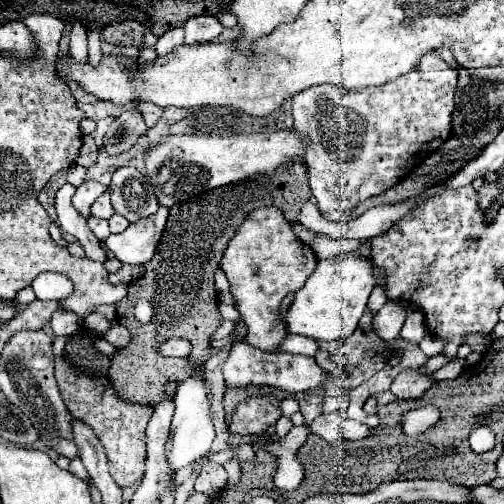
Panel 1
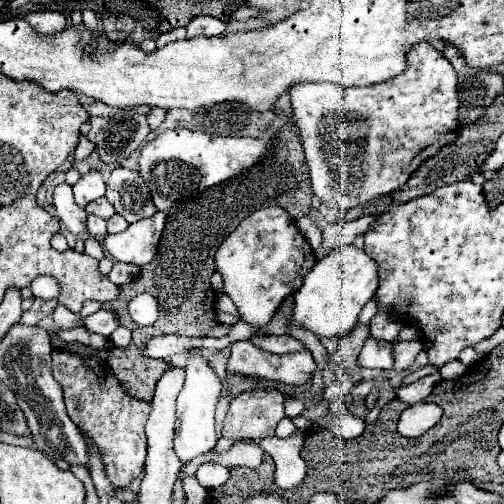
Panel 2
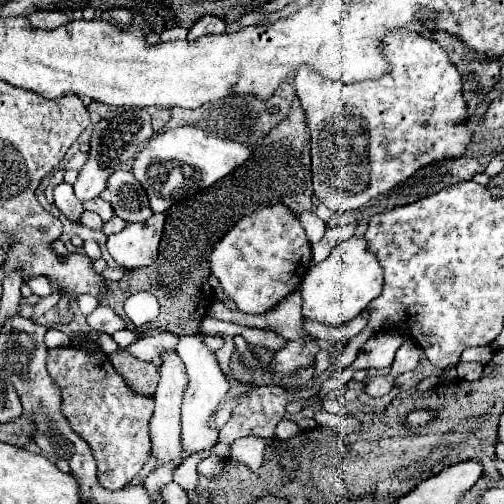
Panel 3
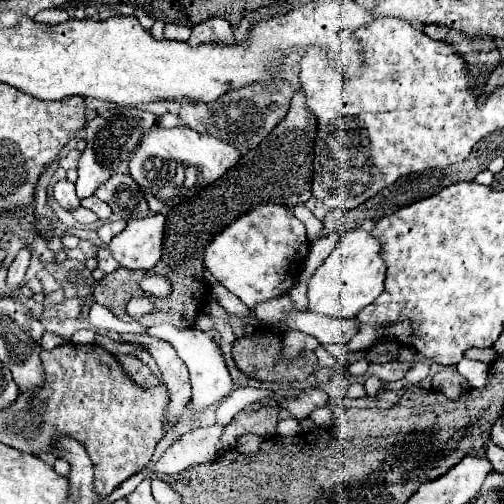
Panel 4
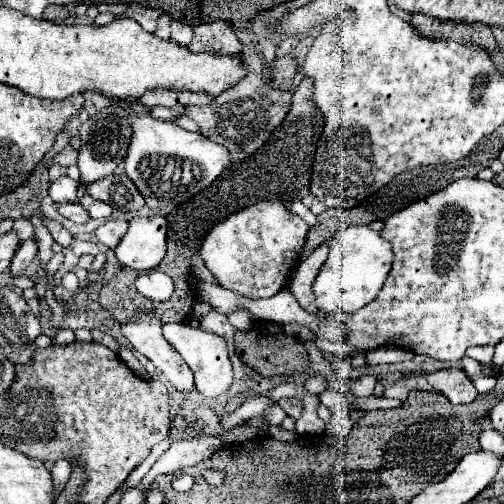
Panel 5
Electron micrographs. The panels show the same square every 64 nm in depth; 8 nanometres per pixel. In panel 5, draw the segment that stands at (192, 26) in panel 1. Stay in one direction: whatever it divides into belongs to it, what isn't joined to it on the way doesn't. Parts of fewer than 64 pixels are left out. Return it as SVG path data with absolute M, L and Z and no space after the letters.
M216 20L194 26L194 40L188 50L238 58L242 54L242 44L224 20Z

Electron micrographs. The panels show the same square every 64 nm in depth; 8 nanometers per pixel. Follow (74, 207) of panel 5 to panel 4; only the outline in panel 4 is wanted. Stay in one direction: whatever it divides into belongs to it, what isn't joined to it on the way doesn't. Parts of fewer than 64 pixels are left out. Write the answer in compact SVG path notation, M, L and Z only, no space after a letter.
M76 208L76 210L70 210L70 214L74 216L76 222L80 224L92 224L92 222L98 222L98 216L92 212L92 210L86 210L86 208Z

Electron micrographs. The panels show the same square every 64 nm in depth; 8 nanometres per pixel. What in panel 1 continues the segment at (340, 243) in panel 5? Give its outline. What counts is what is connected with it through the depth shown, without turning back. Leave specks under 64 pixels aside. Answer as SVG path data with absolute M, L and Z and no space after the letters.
M346 252L328 260L320 260L306 284L296 292L288 310L286 320L290 332L314 338L318 342L348 338L356 330L374 286L376 278L372 272L372 262L358 252Z

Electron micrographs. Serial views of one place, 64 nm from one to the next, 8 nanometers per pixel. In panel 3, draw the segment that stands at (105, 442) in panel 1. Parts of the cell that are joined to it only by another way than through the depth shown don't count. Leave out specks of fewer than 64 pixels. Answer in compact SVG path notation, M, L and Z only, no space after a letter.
M78 346L48 350L46 368L60 386L64 418L82 440L88 440L92 456L98 462L98 484L108 490L120 490L138 476L150 458L148 424L154 414L154 396L140 396L128 388L98 346L96 350Z

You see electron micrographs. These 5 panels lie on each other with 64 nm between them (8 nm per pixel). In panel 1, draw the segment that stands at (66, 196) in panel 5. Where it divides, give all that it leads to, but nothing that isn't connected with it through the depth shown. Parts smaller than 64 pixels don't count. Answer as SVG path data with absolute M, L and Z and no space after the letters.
M64 184L60 186L60 190L56 192L56 214L58 214L58 224L64 232L76 236L76 240L84 246L86 256L98 262L106 260L106 254L100 246L100 240L92 234L92 230L86 224L86 218L72 206L72 194L74 194L74 186L72 184Z

